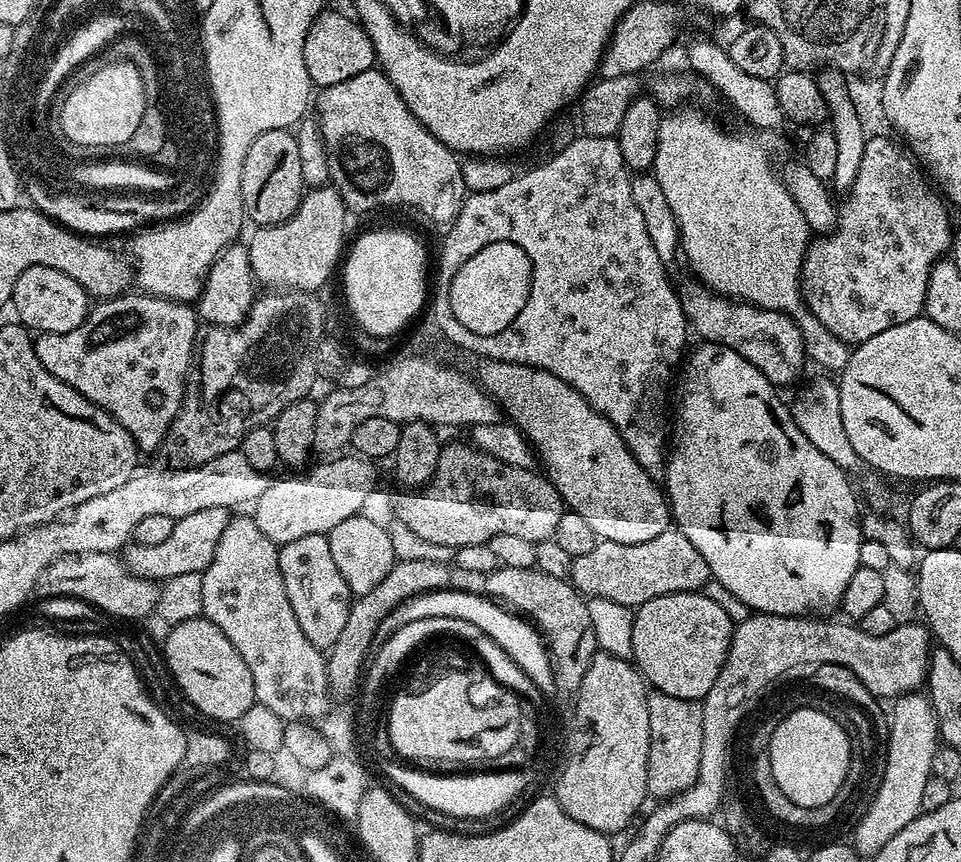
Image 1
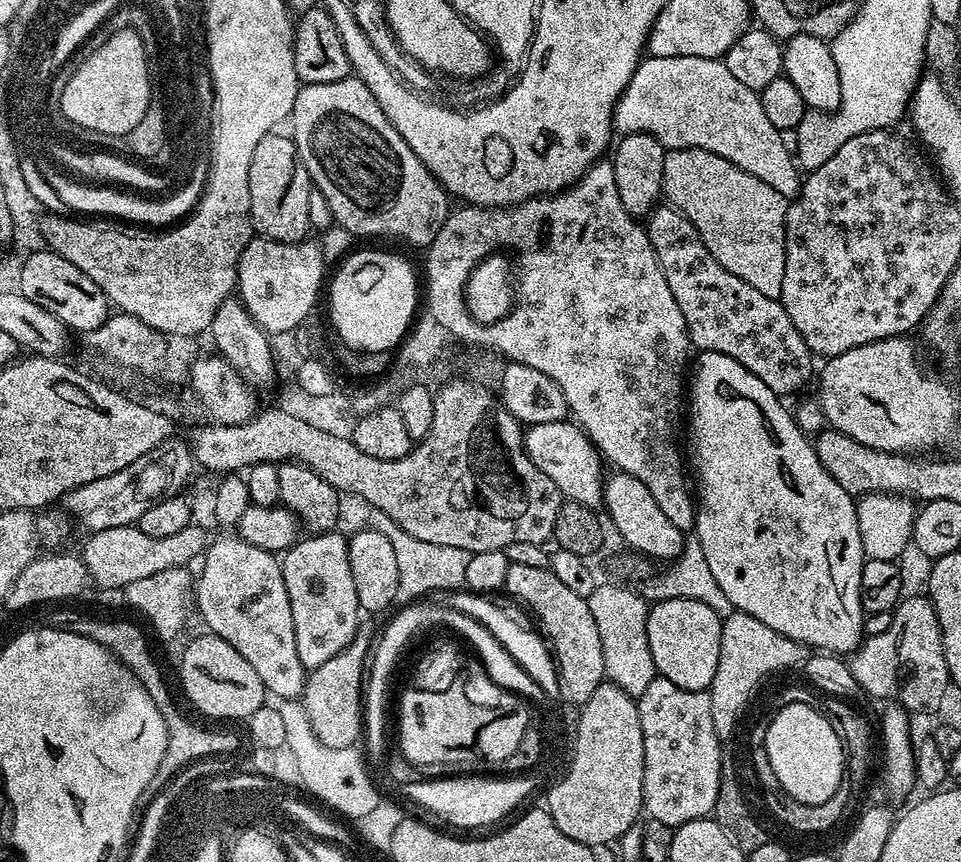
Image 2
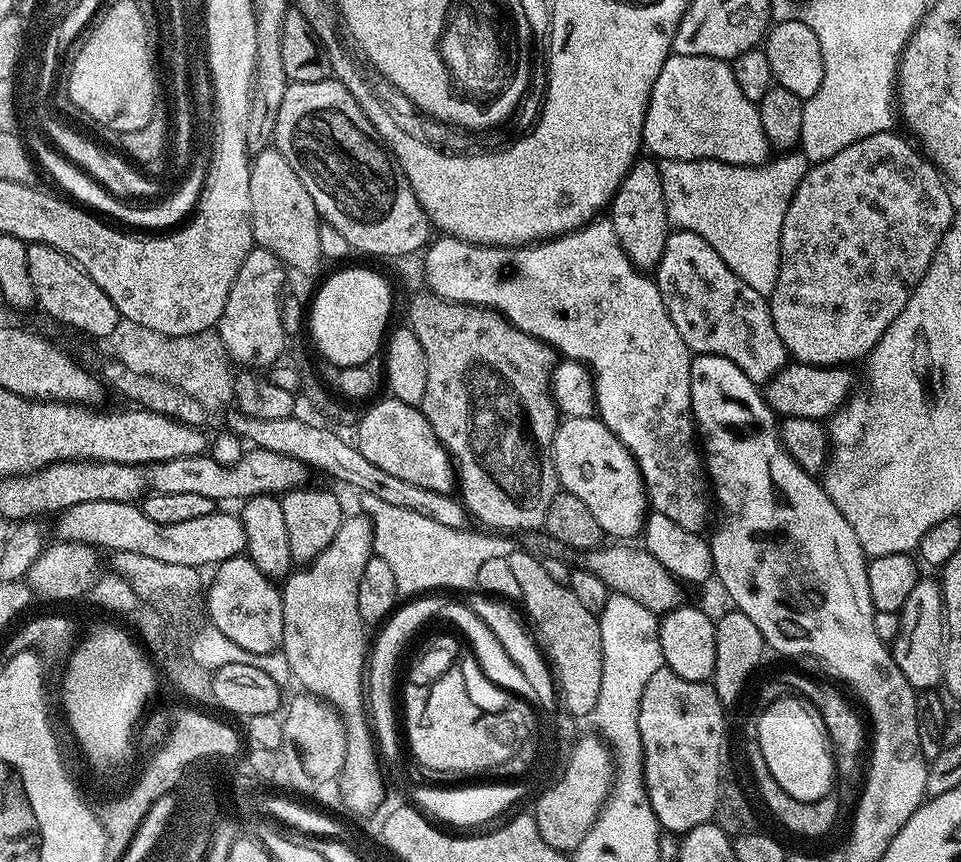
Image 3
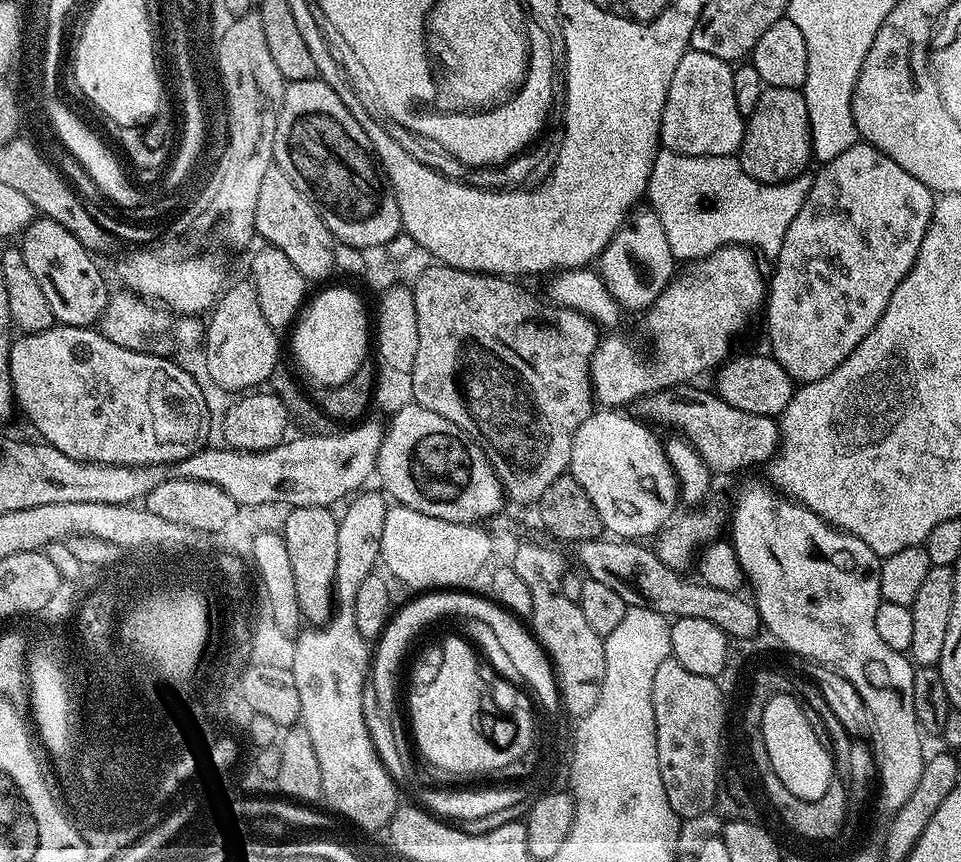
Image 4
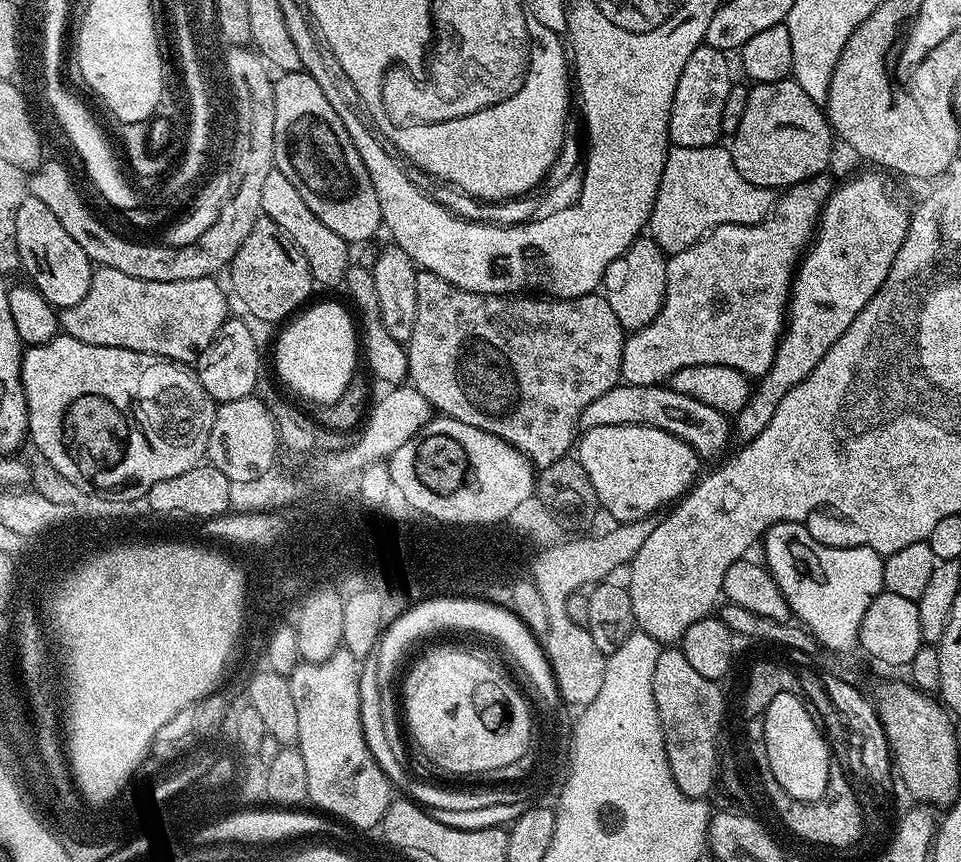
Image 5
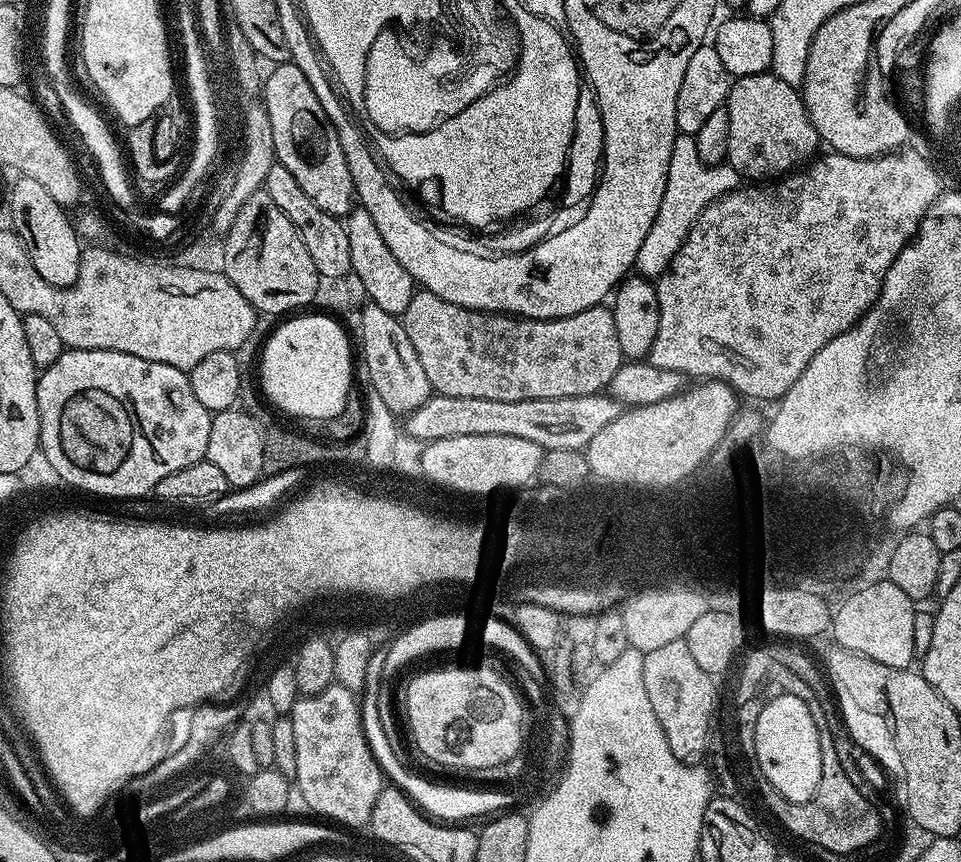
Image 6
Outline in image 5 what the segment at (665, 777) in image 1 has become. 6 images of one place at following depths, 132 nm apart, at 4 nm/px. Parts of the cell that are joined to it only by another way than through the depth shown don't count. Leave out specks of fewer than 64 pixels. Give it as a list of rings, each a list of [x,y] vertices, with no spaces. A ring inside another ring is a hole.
[[[676,646],[665,647],[658,658],[658,666],[654,666],[652,689],[664,731],[670,774],[674,774],[678,790],[687,796],[707,797],[707,792],[718,784],[712,773],[712,740],[715,739],[716,724],[721,722],[720,705],[726,699],[726,693],[720,687],[717,681],[702,678],[702,674],[690,666],[690,658]]]

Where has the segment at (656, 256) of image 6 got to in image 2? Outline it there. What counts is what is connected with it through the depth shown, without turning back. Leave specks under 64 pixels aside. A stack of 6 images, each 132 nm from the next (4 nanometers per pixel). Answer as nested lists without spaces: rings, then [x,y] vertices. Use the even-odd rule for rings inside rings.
[[[674,148],[664,157],[663,195],[671,207],[694,222],[706,250],[723,268],[742,282],[750,282],[766,298],[780,299],[782,274],[786,274],[784,223],[789,201],[774,186],[766,186],[710,150]]]

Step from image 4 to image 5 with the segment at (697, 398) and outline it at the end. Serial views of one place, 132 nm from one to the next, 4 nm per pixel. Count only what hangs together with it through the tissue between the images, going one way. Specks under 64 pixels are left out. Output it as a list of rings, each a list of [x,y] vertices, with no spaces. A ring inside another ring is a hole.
[[[623,382],[615,384],[613,388],[606,390],[606,394],[594,398],[594,402],[586,406],[586,410],[582,410],[579,427],[587,430],[598,426],[650,426],[666,430],[689,444],[700,458],[720,455],[723,457],[729,451],[728,436],[730,440],[734,432],[733,425],[725,413],[714,410],[714,406],[697,402],[686,394],[678,394],[663,383],[646,386]]]

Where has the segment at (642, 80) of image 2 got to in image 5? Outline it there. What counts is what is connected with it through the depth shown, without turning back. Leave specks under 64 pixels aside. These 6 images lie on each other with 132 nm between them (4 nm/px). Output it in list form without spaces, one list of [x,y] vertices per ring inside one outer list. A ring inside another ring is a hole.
[[[707,46],[698,47],[690,54],[682,78],[678,78],[678,90],[674,90],[670,110],[668,138],[675,147],[710,146],[721,139],[722,106],[726,106],[726,94],[730,94],[734,83],[728,60],[725,53]]]

